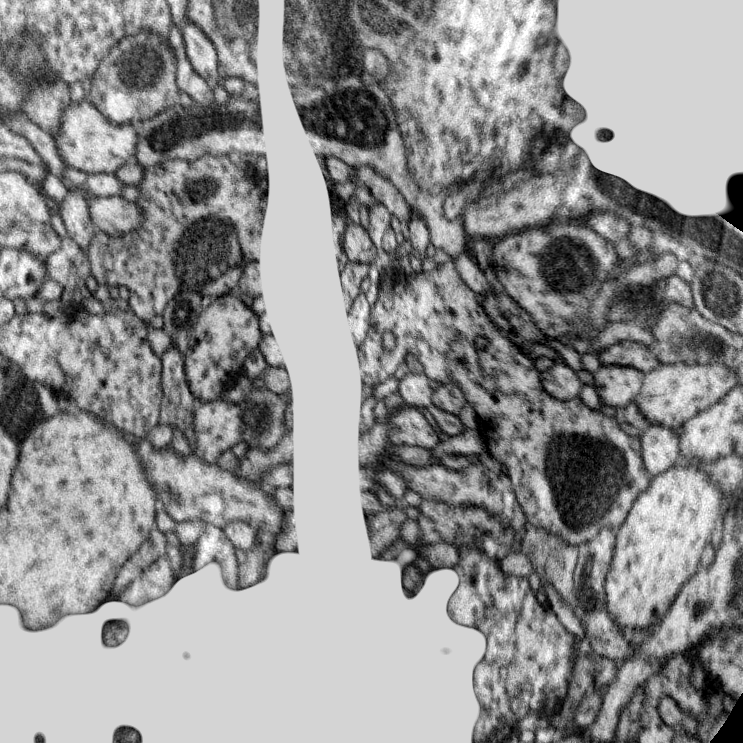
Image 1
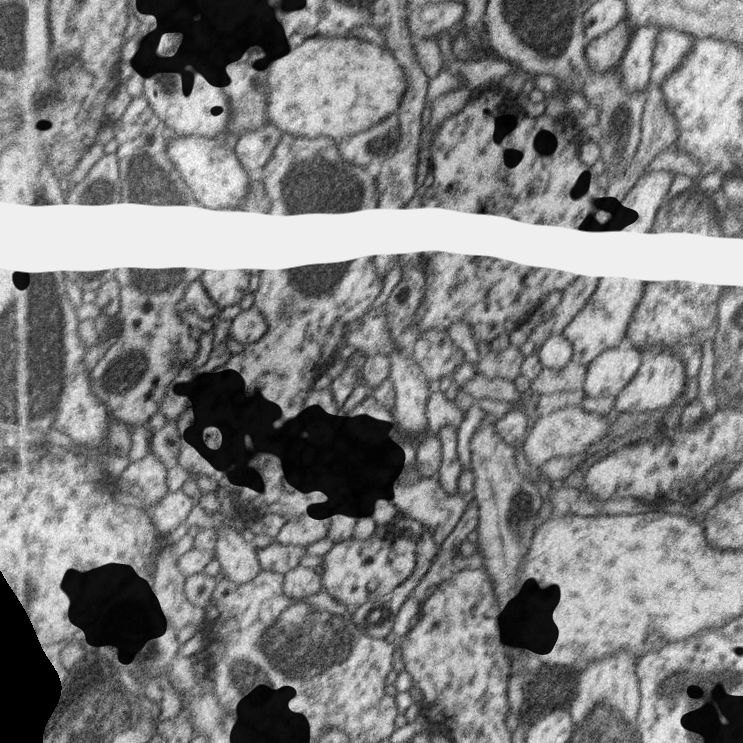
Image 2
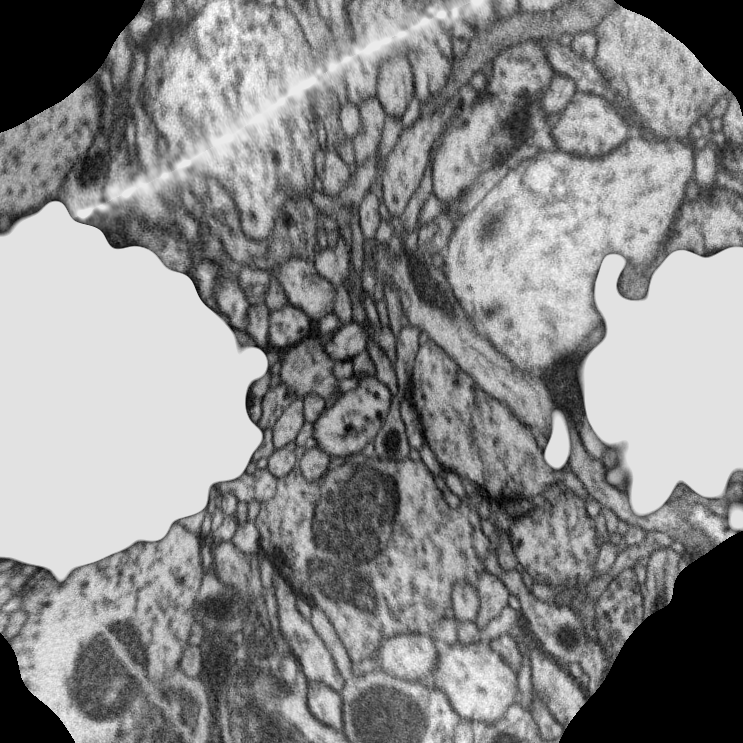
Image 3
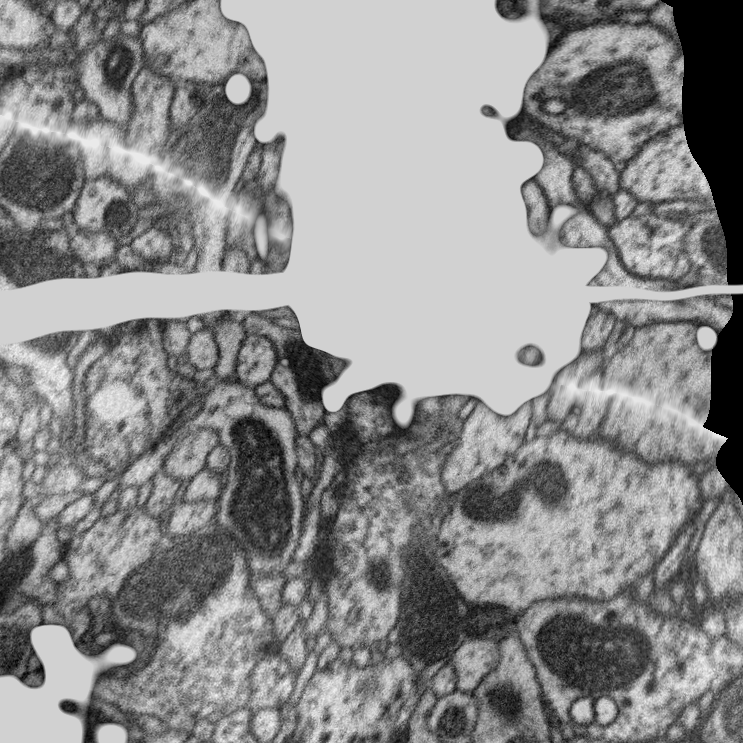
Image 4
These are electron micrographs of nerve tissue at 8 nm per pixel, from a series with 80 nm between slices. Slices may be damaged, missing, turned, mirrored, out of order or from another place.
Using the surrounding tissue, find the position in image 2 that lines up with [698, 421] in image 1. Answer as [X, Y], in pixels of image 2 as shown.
[218, 134]

